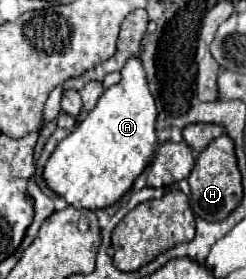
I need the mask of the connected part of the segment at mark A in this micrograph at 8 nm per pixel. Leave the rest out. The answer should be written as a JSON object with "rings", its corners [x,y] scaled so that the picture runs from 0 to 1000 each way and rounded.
{"rings":[[[537,201],[496,244],[496,287],[439,315],[382,394],[228,523],[179,595],[179,652],[317,753],[390,760],[463,738],[618,573],[626,487],[634,373],[585,287],[577,222]]]}

